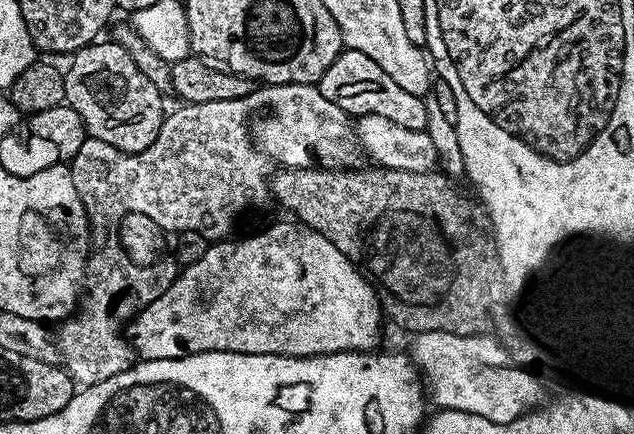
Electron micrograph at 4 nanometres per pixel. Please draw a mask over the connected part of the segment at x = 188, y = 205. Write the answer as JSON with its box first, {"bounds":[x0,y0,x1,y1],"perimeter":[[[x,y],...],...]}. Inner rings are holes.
{"bounds":[56,84,364,387],"perimeter":[[[263,84],[261,87],[256,87],[248,95],[244,95],[240,99],[220,99],[220,103],[196,103],[195,105],[187,105],[185,103],[177,106],[179,109],[169,110],[168,119],[163,120],[160,127],[160,135],[156,135],[156,143],[152,143],[152,147],[148,147],[144,151],[139,153],[125,153],[120,151],[116,147],[112,147],[112,143],[104,143],[100,139],[87,136],[84,147],[80,147],[80,151],[76,151],[74,157],[69,158],[68,168],[72,175],[72,184],[76,187],[76,195],[80,195],[80,203],[84,207],[86,212],[86,218],[90,224],[90,259],[86,263],[86,271],[88,274],[88,292],[85,294],[84,301],[90,304],[90,309],[85,307],[79,308],[77,312],[66,318],[61,322],[60,328],[57,330],[56,340],[58,342],[58,351],[60,354],[61,364],[64,366],[67,373],[74,378],[75,382],[79,386],[85,387],[88,385],[95,385],[100,383],[104,379],[112,379],[112,375],[120,375],[120,371],[130,368],[136,361],[136,350],[129,340],[126,341],[122,338],[122,329],[118,326],[118,321],[109,313],[109,309],[115,305],[118,309],[131,309],[131,311],[137,311],[145,305],[151,305],[153,301],[158,298],[160,292],[160,285],[157,285],[154,281],[134,281],[140,273],[139,266],[132,263],[132,259],[128,259],[128,255],[124,251],[124,247],[120,243],[118,238],[118,228],[120,223],[124,219],[124,215],[129,213],[139,213],[140,215],[148,215],[148,219],[156,219],[158,226],[164,231],[185,231],[191,229],[197,233],[202,233],[206,236],[206,240],[213,243],[229,238],[230,228],[234,225],[234,217],[241,215],[245,209],[250,209],[253,205],[262,205],[271,196],[270,187],[268,184],[268,178],[271,176],[272,171],[264,171],[264,169],[270,169],[264,167],[264,163],[270,159],[270,157],[278,157],[280,159],[280,167],[286,171],[306,171],[314,166],[321,166],[321,168],[328,170],[335,169],[348,169],[359,164],[358,161],[364,157],[364,150],[358,140],[358,134],[355,126],[352,124],[351,114],[345,113],[340,107],[336,107],[336,103],[328,103],[328,99],[324,99],[324,95],[320,95],[320,91],[314,85],[267,85]],[[266,103],[278,103],[278,117],[276,119],[270,119],[270,121],[264,121],[260,123],[258,127],[258,141],[256,141],[256,149],[250,147],[254,145],[246,131],[242,129],[242,121],[248,113],[248,109],[254,109],[254,107],[260,107],[260,105],[266,105]]]}

